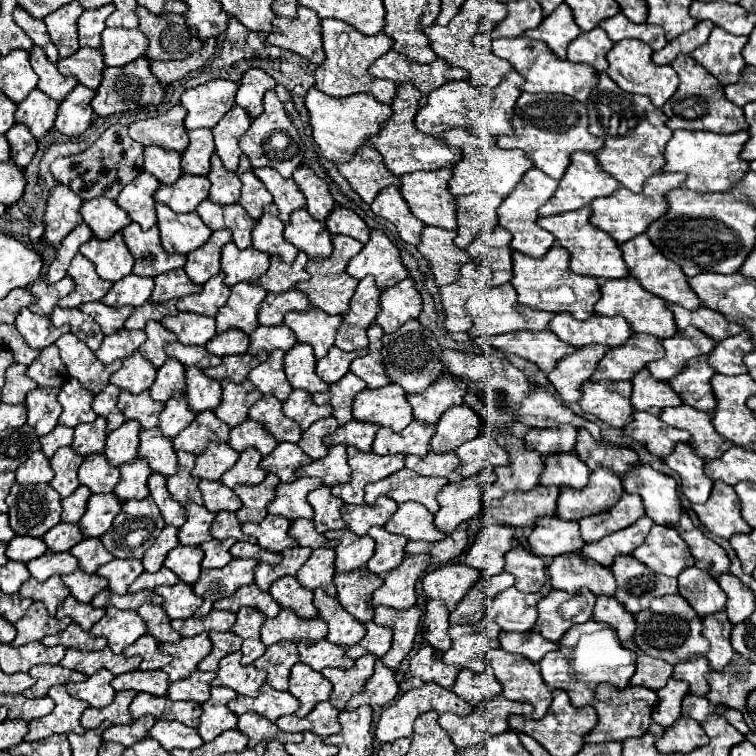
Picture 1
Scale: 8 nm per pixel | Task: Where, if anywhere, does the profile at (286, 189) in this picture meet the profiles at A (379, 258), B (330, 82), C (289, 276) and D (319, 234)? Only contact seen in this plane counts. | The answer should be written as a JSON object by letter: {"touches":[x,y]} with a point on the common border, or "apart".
{"A":"apart","B":"apart","C":"apart","D":{"touches":[292,212]}}

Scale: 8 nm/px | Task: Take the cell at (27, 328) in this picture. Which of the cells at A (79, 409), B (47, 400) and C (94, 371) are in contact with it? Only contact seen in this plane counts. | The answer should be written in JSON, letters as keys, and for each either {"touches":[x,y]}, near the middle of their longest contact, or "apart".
{"A":"apart","B":"apart","C":{"touches":[61,336]}}

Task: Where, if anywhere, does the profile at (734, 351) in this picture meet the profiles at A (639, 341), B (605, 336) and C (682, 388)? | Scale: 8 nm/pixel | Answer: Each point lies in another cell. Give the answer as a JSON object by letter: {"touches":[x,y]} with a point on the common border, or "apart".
{"A":"apart","B":"apart","C":{"touches":[709,365]}}

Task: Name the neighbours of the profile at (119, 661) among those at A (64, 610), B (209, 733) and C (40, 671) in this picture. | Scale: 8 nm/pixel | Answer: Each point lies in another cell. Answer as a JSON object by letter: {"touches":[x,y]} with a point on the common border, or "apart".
{"A":"apart","B":"apart","C":{"touches":[73,670]}}

